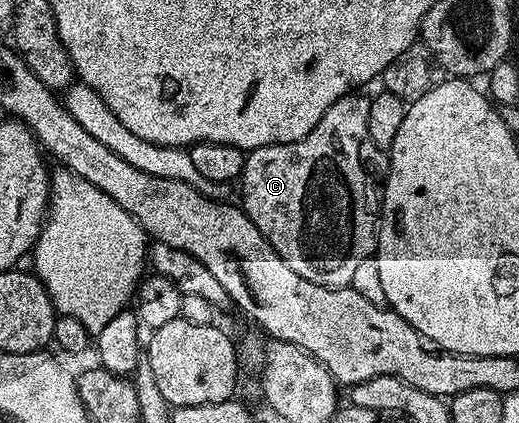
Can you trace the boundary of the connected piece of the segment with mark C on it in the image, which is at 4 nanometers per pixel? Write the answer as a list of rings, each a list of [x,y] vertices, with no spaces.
[[[352,94],[337,98],[321,122],[305,134],[303,140],[288,144],[266,144],[247,152],[243,167],[243,201],[241,207],[247,217],[261,230],[261,234],[277,250],[292,270],[301,278],[317,282],[326,288],[346,288],[351,283],[356,267],[369,258],[377,248],[377,225],[381,219],[381,192],[371,181],[363,165],[363,144],[368,143],[369,106],[371,96]]]

